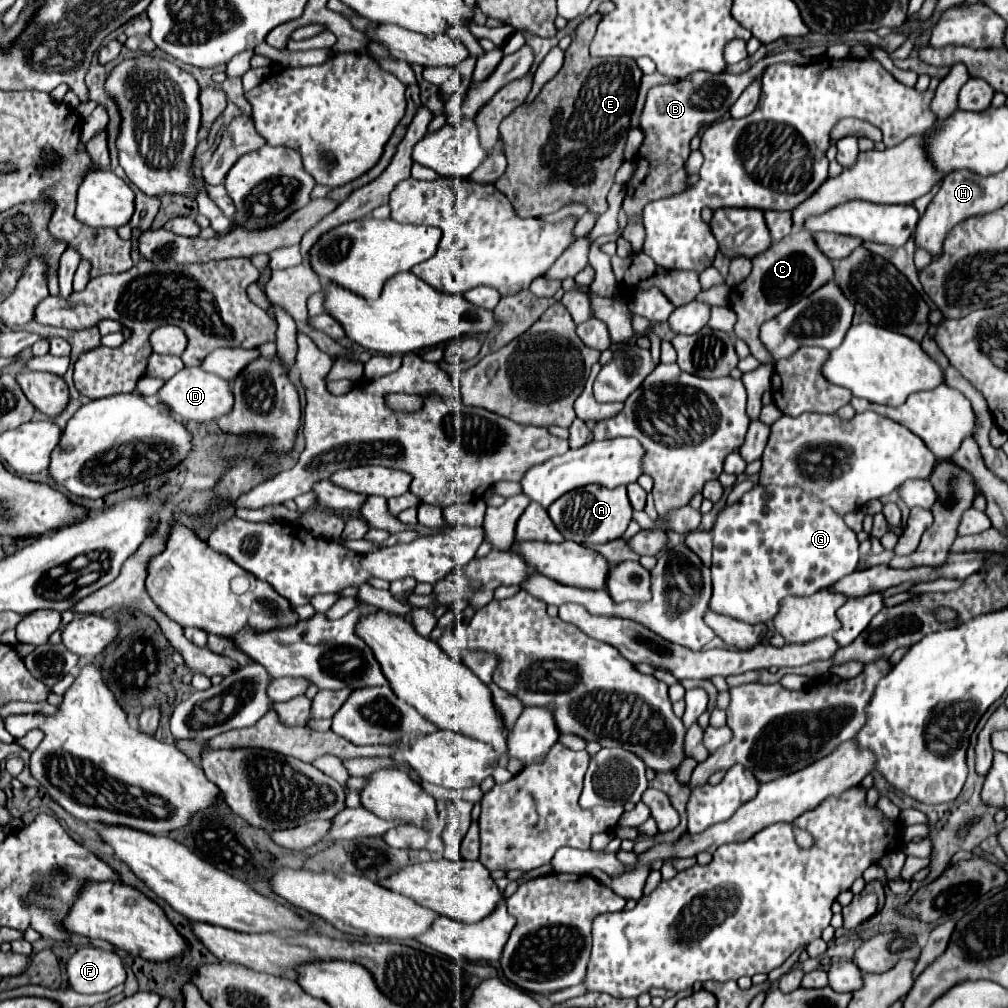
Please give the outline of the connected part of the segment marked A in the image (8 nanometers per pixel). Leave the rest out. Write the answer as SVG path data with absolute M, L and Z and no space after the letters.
M589 484L585 488L577 488L561 496L561 500L555 500L547 508L547 512L553 524L557 526L557 530L563 534L563 538L573 540L577 544L605 544L615 538L621 538L633 518L633 508L629 504L625 486L617 486L609 490Z

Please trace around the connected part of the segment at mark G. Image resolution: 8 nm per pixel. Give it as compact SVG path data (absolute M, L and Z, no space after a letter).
M751 488L737 504L719 512L711 534L713 596L709 600L709 608L747 624L771 622L779 610L781 598L793 594L811 596L817 590L831 588L837 580L851 574L859 562L859 542L855 532L843 522L841 516L833 516L825 504L811 500L811 496L799 488Z

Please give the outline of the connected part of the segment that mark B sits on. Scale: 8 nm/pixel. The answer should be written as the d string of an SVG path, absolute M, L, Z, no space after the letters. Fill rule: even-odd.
M705 70L693 72L683 80L659 84L653 86L647 92L645 108L639 118L639 128L643 130L645 138L639 148L639 160L633 176L625 184L625 198L623 198L623 210L627 214L627 226L623 230L623 238L631 242L633 252L641 252L643 240L645 240L645 228L643 228L643 208L661 198L671 198L675 194L685 192L687 186L687 170L685 162L691 154L691 138L709 122L719 120L723 114L729 112L731 104L741 96L745 90L745 82L753 80L755 76L745 74L711 74Z

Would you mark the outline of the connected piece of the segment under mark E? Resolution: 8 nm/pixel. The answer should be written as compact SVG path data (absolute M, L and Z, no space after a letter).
M593 14L589 18L585 18L579 26L577 26L577 32L575 32L575 38L571 42L571 46L565 50L565 64L563 68L555 74L553 80L549 80L543 90L539 92L539 96L533 100L533 102L527 102L523 106L519 106L517 110L513 110L509 114L509 118L505 118L499 126L499 132L501 132L501 138L503 138L503 146L505 146L505 158L507 158L507 170L501 178L497 178L495 182L495 188L501 190L503 194L509 196L509 200L513 202L513 208L515 208L515 214L521 216L521 218L539 218L539 216L547 216L551 212L557 212L561 206L565 206L567 202L585 202L589 206L591 212L597 212L597 214L603 214L607 210L607 192L611 190L613 186L613 174L617 172L617 168L621 166L621 156L623 156L623 146L625 146L625 136L627 136L627 128L629 128L629 116L633 112L633 106L635 106L635 98L637 98L637 88L639 88L639 82L641 82L641 68L637 66L635 60L609 60L609 58L591 58L589 54L589 44L595 36L595 28L601 20L601 14Z

